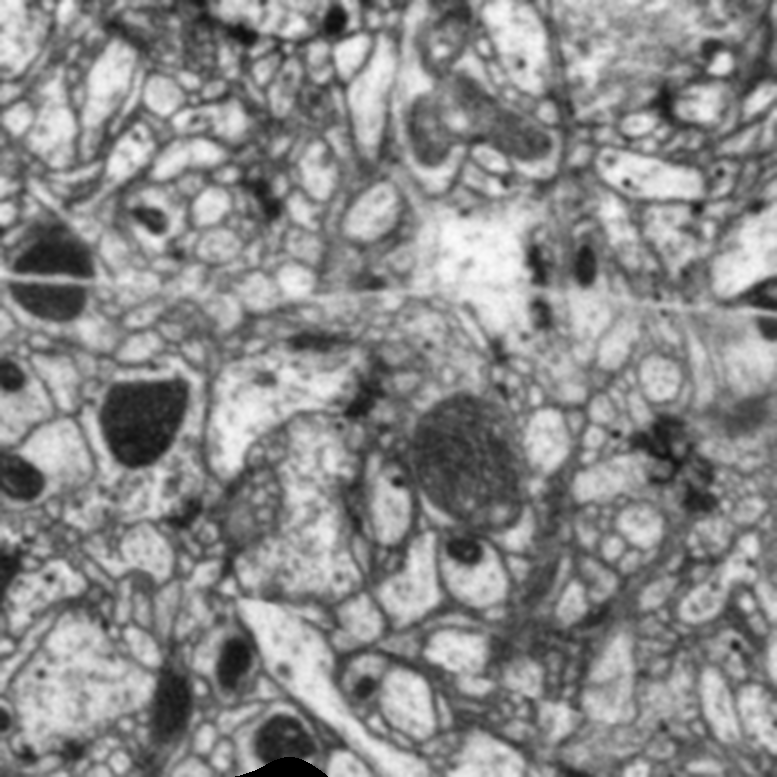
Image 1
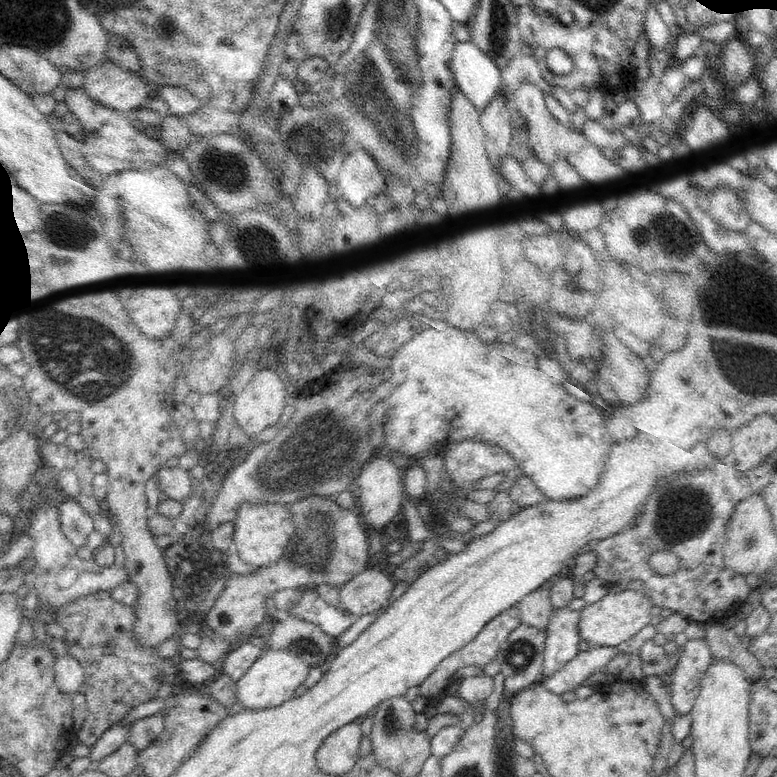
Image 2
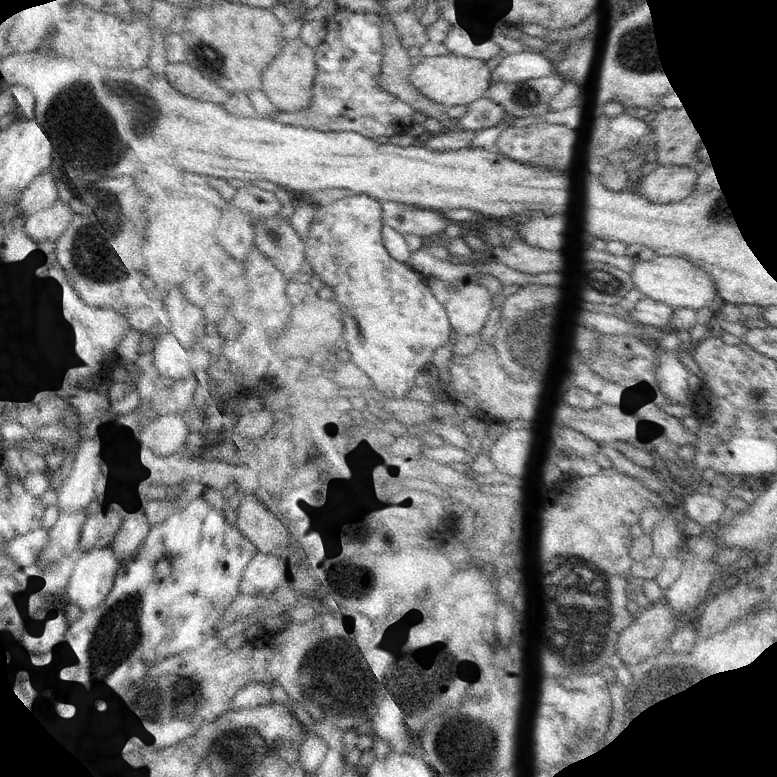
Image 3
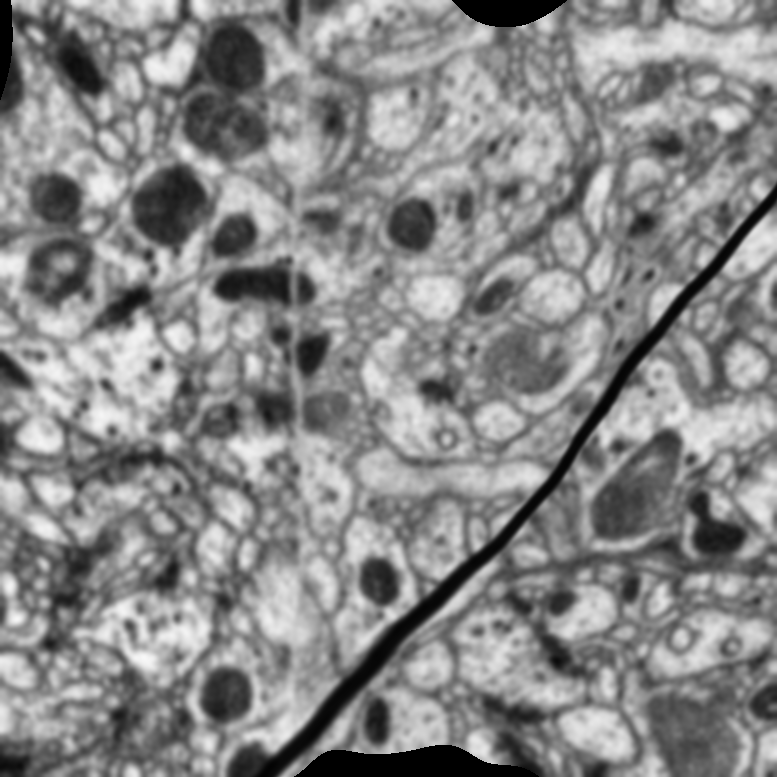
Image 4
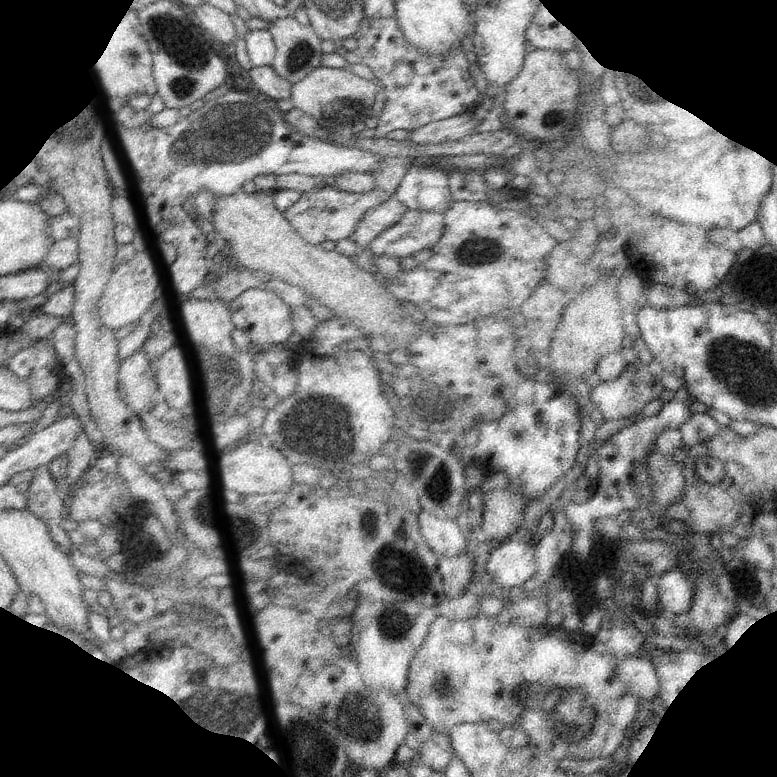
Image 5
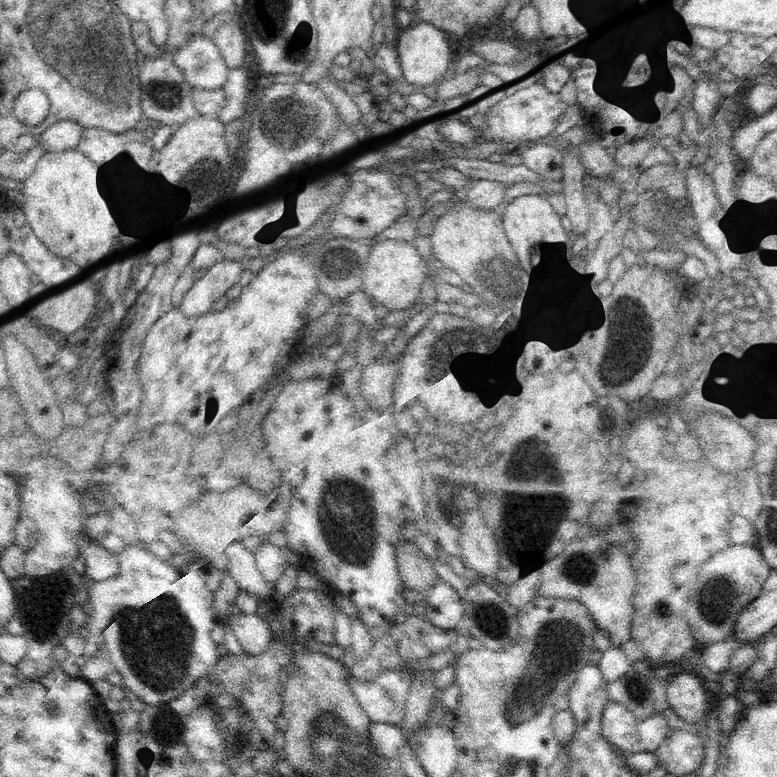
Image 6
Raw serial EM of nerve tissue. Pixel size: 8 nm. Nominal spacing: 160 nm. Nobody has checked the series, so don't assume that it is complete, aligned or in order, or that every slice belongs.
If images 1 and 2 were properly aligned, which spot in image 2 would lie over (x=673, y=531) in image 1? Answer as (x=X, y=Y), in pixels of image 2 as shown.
(x=118, y=467)

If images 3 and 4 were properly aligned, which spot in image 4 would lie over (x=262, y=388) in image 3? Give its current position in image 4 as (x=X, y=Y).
(x=274, y=435)

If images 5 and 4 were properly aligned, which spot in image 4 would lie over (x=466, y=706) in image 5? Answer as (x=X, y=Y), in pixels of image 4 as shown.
(x=137, y=208)

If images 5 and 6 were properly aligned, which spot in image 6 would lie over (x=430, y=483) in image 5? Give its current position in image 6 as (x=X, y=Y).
(x=441, y=484)

